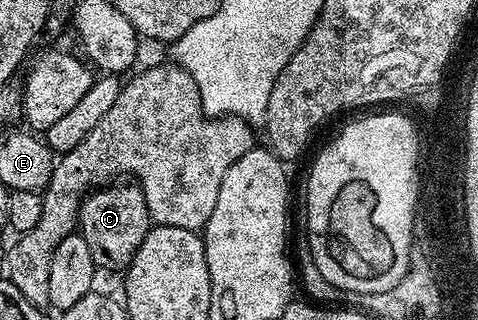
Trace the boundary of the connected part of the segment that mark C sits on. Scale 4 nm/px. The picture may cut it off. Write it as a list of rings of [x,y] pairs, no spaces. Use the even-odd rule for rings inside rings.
[[[110,183],[92,193],[81,203],[77,216],[79,232],[87,239],[91,259],[99,269],[124,271],[128,269],[135,251],[147,239],[151,228],[151,218],[147,203],[143,199],[141,186],[136,183]]]

